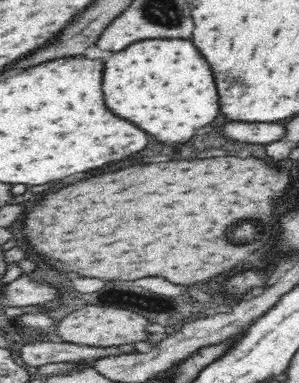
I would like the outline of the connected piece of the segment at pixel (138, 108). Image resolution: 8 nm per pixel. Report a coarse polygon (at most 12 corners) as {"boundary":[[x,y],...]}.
{"boundary":[[190,39],[104,59],[104,99],[162,143],[218,115]]}

